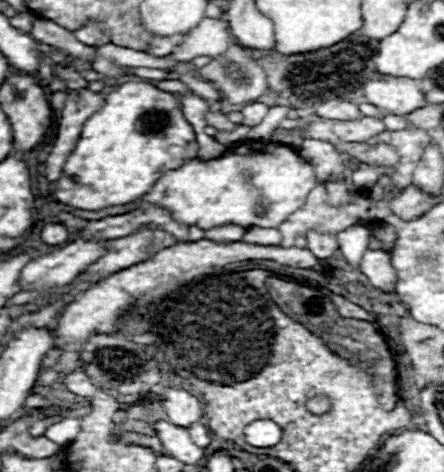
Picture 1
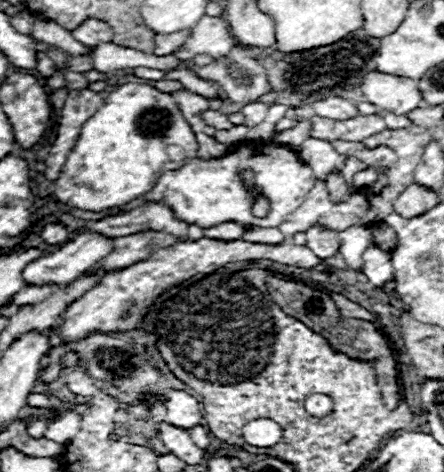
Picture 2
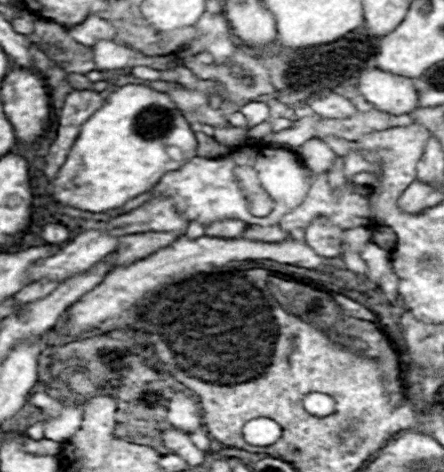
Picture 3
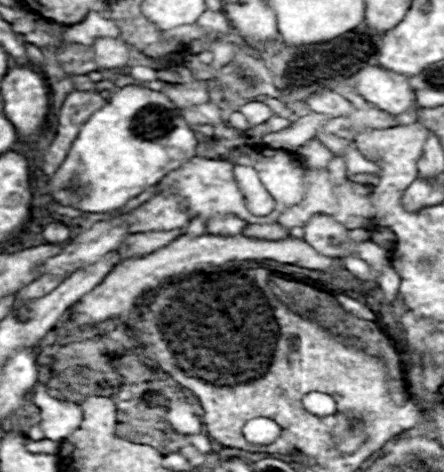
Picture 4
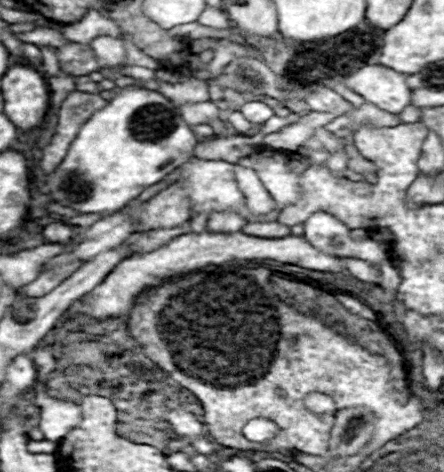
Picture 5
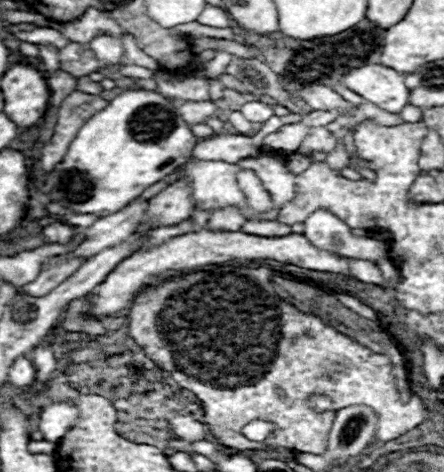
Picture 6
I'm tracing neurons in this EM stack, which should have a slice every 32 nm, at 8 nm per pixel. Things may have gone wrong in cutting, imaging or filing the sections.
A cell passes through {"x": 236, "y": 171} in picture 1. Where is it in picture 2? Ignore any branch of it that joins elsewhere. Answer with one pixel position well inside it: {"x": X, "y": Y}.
{"x": 205, "y": 193}

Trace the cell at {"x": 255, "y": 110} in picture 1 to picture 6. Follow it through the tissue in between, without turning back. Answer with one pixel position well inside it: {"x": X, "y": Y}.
{"x": 255, "y": 112}

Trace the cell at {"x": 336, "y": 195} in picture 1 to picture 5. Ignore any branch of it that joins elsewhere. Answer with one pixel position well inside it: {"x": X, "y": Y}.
{"x": 337, "y": 163}

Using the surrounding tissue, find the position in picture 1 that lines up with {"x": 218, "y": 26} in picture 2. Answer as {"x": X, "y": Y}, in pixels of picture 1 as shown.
{"x": 218, "y": 26}

